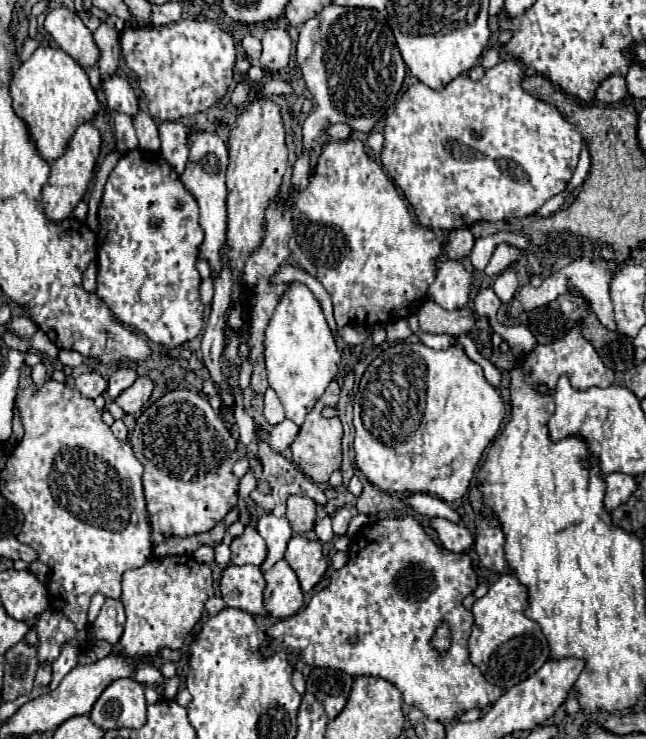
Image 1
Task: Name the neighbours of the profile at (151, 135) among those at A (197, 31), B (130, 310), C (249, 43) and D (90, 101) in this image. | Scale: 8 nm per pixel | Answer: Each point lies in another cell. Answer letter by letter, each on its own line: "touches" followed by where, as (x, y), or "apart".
A: touches (150, 114)
B: touches (147, 150)
C: apart
D: apart

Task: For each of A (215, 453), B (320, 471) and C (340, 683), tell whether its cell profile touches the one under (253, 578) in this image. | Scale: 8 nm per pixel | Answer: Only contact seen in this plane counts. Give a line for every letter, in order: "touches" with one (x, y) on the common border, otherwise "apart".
A: apart
B: apart
C: apart

